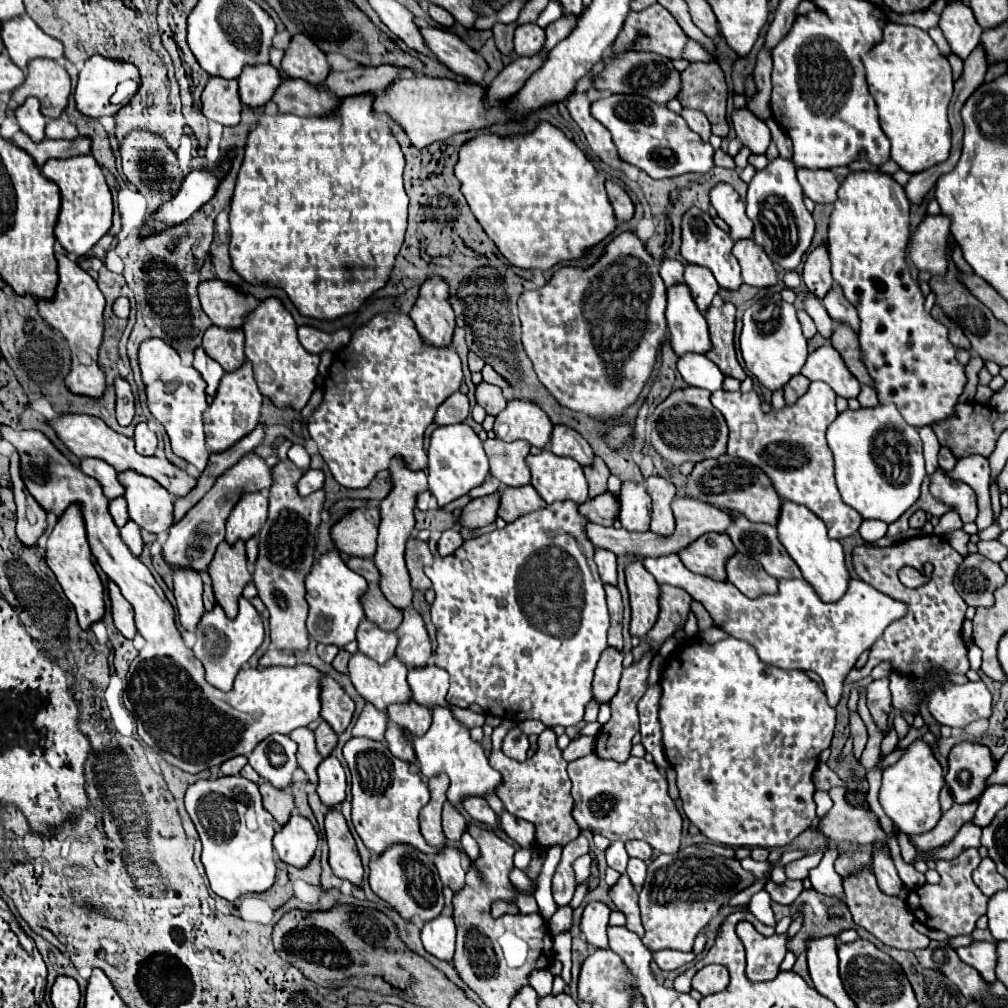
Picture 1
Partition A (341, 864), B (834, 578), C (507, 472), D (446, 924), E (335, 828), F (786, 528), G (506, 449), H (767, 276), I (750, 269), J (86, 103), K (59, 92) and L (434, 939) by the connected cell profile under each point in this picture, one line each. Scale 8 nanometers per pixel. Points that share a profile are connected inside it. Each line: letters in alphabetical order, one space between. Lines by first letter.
A E
B F
C G
D L
H I
J
K

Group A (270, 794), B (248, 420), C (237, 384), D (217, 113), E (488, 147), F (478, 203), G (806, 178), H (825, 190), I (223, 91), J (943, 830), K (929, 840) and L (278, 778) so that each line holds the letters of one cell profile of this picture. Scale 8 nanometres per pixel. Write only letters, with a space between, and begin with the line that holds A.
A
B C
D I
E F
G H
J K
L

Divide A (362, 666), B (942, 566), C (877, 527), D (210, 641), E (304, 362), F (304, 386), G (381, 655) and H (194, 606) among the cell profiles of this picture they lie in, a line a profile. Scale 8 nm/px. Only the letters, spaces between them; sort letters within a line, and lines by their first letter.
A
B
C
D
E F
G
H

